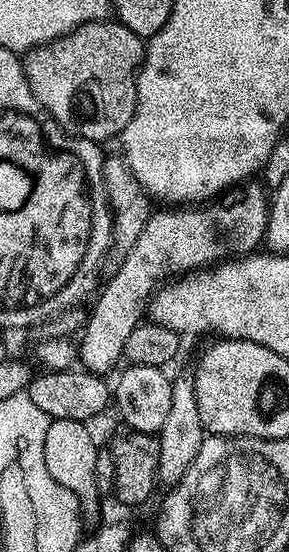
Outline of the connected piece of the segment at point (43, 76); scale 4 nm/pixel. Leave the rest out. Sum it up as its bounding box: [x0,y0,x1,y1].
[25,20,144,144]

